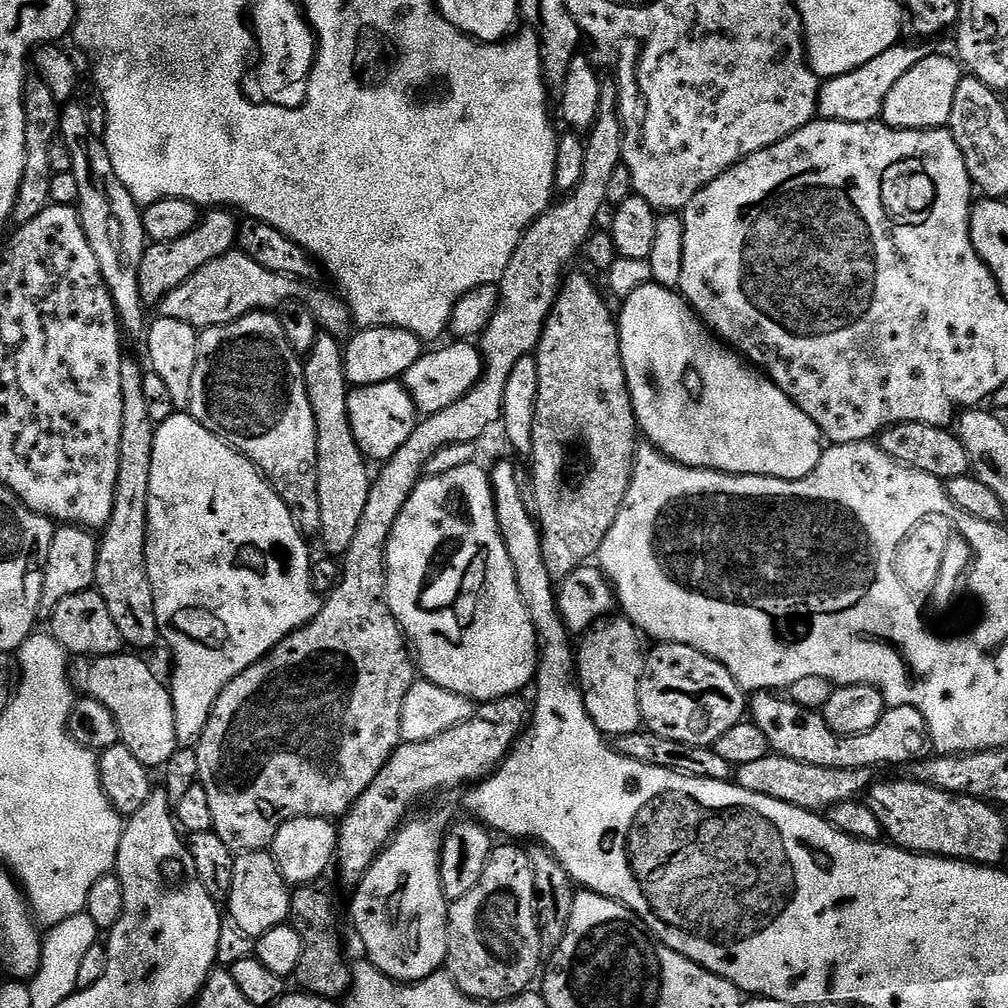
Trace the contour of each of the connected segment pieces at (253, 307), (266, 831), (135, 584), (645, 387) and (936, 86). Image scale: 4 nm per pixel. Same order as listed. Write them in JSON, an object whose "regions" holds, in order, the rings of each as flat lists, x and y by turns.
{"regions":[[[233,250,206,262,206,266,190,274,190,278,186,278,186,282,182,282,178,290,170,290,170,294,160,299,158,312,161,316,178,318,178,322,186,322,198,330,203,330,219,324,229,324,257,310,279,309,287,300,299,300,307,304,310,311,316,315,317,324,327,335,347,337,354,328,348,301,335,291,327,292,324,288,316,287,320,286,309,286,303,280,266,270,266,266,258,266,258,262,254,262,254,258,250,258,246,253]],[[608,86,601,87,600,116,592,124,592,127,586,136,586,143,584,145,584,149,586,150,586,162,582,162,582,178,578,182,575,190,567,193,567,195,561,199,564,200,561,204,559,204,559,202,553,203,526,229,526,231,524,231,524,236,518,242,518,246,510,258,510,266,506,266,506,270,502,274,502,278,499,282,500,305,498,306,498,310,494,310,494,318,490,318,490,326,486,326,484,335,479,337,478,340,480,354,484,358,484,373,480,376,480,381,478,381,465,396,458,398,458,402,454,402,454,406,446,406,446,410,438,410,438,414,423,417,410,434,410,438,406,438,406,442,402,442,402,446,391,458,389,458,389,460,383,461,381,468,384,469,378,474,375,473,372,485,370,486,370,494,366,498,366,510,362,514,362,519,358,522,358,530,354,534,354,539,350,542,348,551,345,552,342,557,340,582,336,585,336,589,334,589,333,592,328,593,326,599,320,605,320,612,313,620,311,620,311,622,309,622,309,624,302,626,297,632,289,634,277,648,272,649,268,655,263,656,263,658,254,666,242,670,242,674,238,674,238,678,234,678,222,690,222,694,217,698,215,706,212,707,212,713,206,722,204,733,200,735,200,742,195,745,194,755,198,762,198,782,206,790,206,799,210,801,212,831,218,834,218,838,222,838,222,842,226,842,226,846,231,848,233,853,259,852,267,849,283,824,290,822,299,816,327,816,329,818,344,817,347,812,351,810,352,803,364,793,366,786,370,786,370,782,374,782,378,770,382,770,382,766,384,766,391,758,392,751,395,750,395,748,400,747,402,743,400,738,402,702,406,698,410,686,417,679,418,668,414,663,414,656,410,651,410,645,403,630,400,629,400,623,393,618,392,611,388,609,388,602,386,599,388,578,384,567,384,555,388,549,388,539,392,533,392,527,398,518,398,514,402,514,402,506,406,506,410,494,416,489,416,485,420,483,424,476,424,464,437,450,450,446,451,444,475,445,477,443,476,439,478,439,479,436,486,435,495,424,497,427,497,425,501,423,502,398,506,398,506,381,510,379,510,374,514,371,514,365,516,365,524,356,533,355,537,346,540,345,542,330,546,326,548,316,552,312,554,302,558,298,560,285,564,282,565,273,573,267,573,265,571,266,572,259,574,259,575,256,579,257,581,255,584,244,588,241,589,236,592,235,594,229,597,227,596,215,598,215,603,208,606,208,606,205,608,204,606,189,610,182,610,178,614,178,614,170,618,170,622,167,623,145,624,126,621,113,616,113,616,92,614,89,608,88]],[[130,358,122,359,122,443,118,446,118,482,114,486,114,510,110,514,110,522,102,530,102,535,98,540,96,550,96,583,95,591,100,593,101,598,106,602,106,607,110,610,110,615,114,617,114,623,118,625,118,634,122,634,125,645,132,650,140,650,136,648,152,648,161,639,160,627,158,626,158,618,154,610,154,590,150,586,150,574,146,566,146,538,148,537,148,503,150,502,150,466,154,458,154,438,156,437,157,425,152,421,150,416,150,406,146,402,146,394,142,390,142,382,144,381,145,365,140,364,136,360]],[[649,282,638,286,633,293,625,297,622,306,624,309,618,312,622,366,626,370,626,382,632,395,636,427,647,443,658,449,663,456,669,456,674,462,687,468,707,468,709,472,727,472,730,476,769,476,779,480,797,480,806,478,816,469,822,455,822,437,816,423,774,381,768,379,763,371,757,370,739,352,713,335,708,325,693,312,679,291]],[[926,54,922,62,918,62,910,70,906,70,902,78,898,78,894,90,886,94,883,123,891,128,918,130,919,132,947,125,950,110,954,110,954,94,958,90,958,82,962,75,962,65,959,59,949,56]]]}

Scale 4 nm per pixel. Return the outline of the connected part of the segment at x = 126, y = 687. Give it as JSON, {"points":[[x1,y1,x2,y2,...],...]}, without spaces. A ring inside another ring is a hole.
{"points":[[124,655,73,659,70,664,72,683,87,699,102,702,102,706,106,706,106,710,110,710,114,714,114,722,118,722,120,743,126,746,126,750,130,750,130,754,134,754,134,758,138,758,138,762,142,762,142,766,146,766,149,770,160,770,163,769,166,762,172,760,173,754,178,750,176,731,174,730,172,694,169,685,165,681,163,684,156,677,155,670,146,661,136,657,139,655]]}

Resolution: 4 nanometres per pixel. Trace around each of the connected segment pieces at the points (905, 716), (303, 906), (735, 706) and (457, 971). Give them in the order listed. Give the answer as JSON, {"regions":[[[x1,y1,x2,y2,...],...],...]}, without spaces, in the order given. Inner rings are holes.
{"regions":[[[765,690,750,700,750,719,766,734,768,747,777,756,804,760,814,766,879,769,879,764,911,765,925,759,930,748,928,727,922,714,910,706,888,708,870,730,853,736,839,736,820,714,804,714,791,698]],[[325,882,301,884,292,892,290,923,302,938,302,962,298,962,295,983,311,996,340,998,352,985,352,969,344,961,344,948,340,945,340,924,336,921,336,896]],[[660,642,655,647,656,649,652,653,649,651,645,655,644,671,640,673,640,718,643,727,654,734,662,734,662,738,670,738,674,742,686,742,690,746,706,746,707,748,715,746,718,738,722,738,722,734,726,734,726,730,730,730,730,726,739,724,741,720,745,719,746,693,744,689,740,687,740,683,730,674,730,670,726,670,726,666,722,666,714,658,710,658,690,646]],[[504,842,501,846,493,847,490,858,486,862,486,870,482,870,482,878,478,878,478,886,470,890,462,898,451,901,448,906,448,958,446,961,446,971,462,991,476,1000,487,1000,495,1002,497,1000,513,1000,516,996,521,996,523,992,529,991,533,987,532,979,537,979,542,968,542,953,540,950,540,935,538,934,538,922,536,921,536,895,534,894,534,870,532,869,532,857,527,851,523,852,520,847,512,842]]]}

